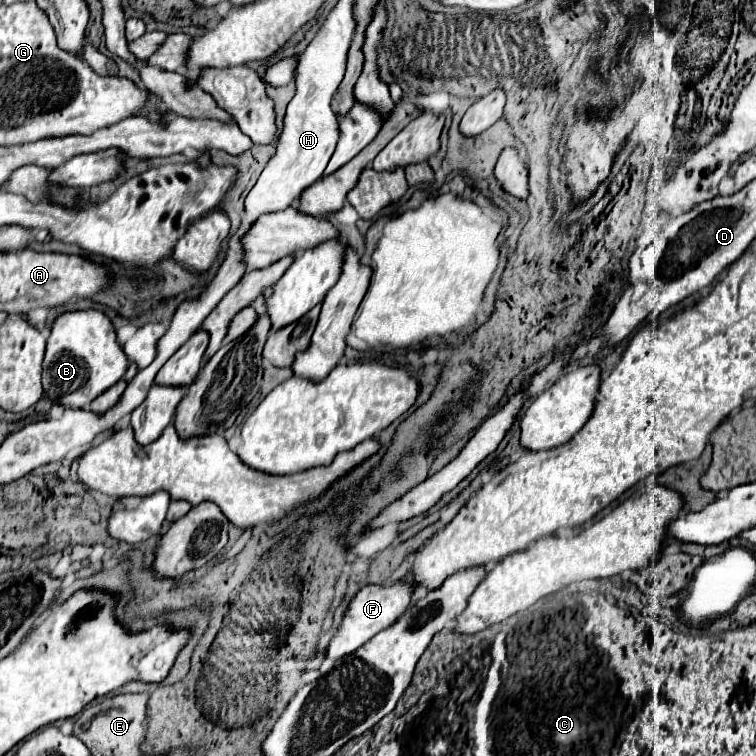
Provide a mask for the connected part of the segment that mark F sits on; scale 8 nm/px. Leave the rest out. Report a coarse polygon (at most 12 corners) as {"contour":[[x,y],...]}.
{"contour":[[408,582],[364,586],[326,658],[338,660],[392,626],[414,596]]}

